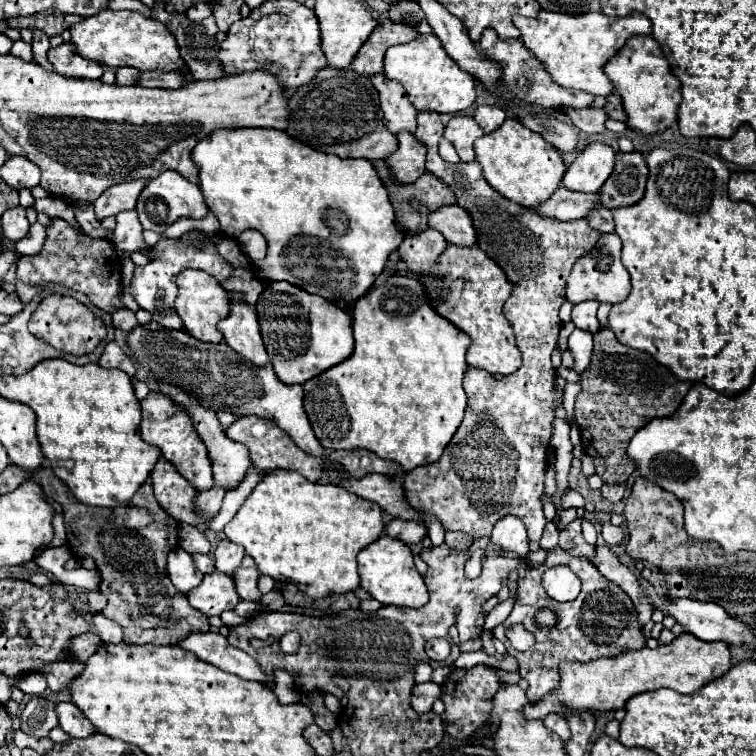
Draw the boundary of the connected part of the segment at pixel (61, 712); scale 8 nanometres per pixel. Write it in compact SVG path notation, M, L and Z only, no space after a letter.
M58 703L56 705L58 717L60 717L60 727L70 735L70 737L90 737L96 733L96 727L82 715L80 709L76 709L74 703Z

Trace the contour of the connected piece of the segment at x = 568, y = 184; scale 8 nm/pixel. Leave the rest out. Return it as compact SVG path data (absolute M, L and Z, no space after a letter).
M590 143L564 173L562 185L570 191L598 193L614 169L616 153L604 143Z

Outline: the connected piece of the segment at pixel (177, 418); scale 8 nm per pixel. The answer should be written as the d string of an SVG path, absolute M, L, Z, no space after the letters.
M148 393L148 397L140 405L142 405L142 423L140 423L142 439L158 447L162 451L162 457L170 461L176 467L176 471L186 481L190 481L198 491L210 489L214 485L212 463L208 459L204 443L200 443L200 437L196 437L196 429L192 429L188 413L184 413L176 403L172 403L162 393Z

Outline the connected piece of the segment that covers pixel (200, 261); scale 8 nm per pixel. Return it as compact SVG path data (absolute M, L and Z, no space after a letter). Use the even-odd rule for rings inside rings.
M196 231L186 233L180 241L164 239L164 241L160 241L154 249L156 249L156 253L158 253L158 259L154 259L152 263L148 263L148 265L144 265L144 267L136 267L136 269L134 269L134 275L132 275L132 281L130 281L130 293L132 293L134 301L140 305L140 309L150 311L150 313L152 313L152 319L154 319L162 329L182 331L182 329L184 329L184 323L180 321L176 309L172 309L174 299L176 299L176 283L174 283L172 279L174 279L180 271L184 271L184 269L200 269L200 271L210 273L214 279L224 281L224 277L228 277L228 273L232 271L232 267L230 267L222 257L218 257L216 247L214 247L204 235L200 235L200 233L196 233ZM194 241L202 241L204 247L196 249L196 247L194 247Z

